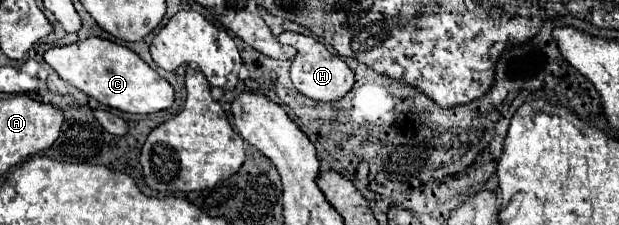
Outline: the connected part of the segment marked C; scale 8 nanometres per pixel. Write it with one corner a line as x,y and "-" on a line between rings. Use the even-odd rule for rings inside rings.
89,37
73,45
53,47
45,53
43,59
57,71
63,81
71,83
85,95
97,99
99,103
111,109
135,115
149,115
169,109
173,105
173,87
157,71
153,71
137,53
113,41

